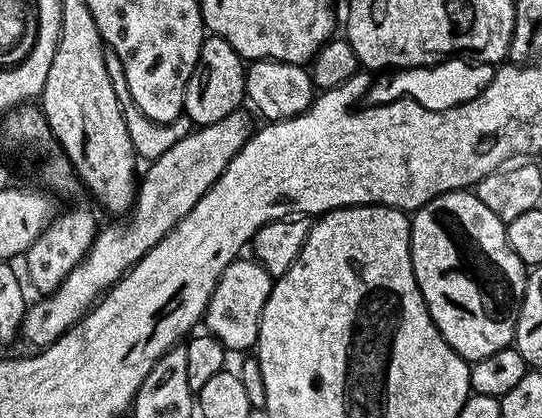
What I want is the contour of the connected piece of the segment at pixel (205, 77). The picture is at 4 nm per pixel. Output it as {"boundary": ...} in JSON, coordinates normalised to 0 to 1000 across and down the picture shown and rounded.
{"boundary":[[[391,81],[380,84],[367,120],[367,148],[360,148],[360,167],[345,196],[339,275],[352,280],[358,299],[369,301],[404,292],[404,282],[419,282],[419,273],[439,266],[454,237],[454,160],[454,146],[430,117],[426,100],[411,100],[411,91]]]}

